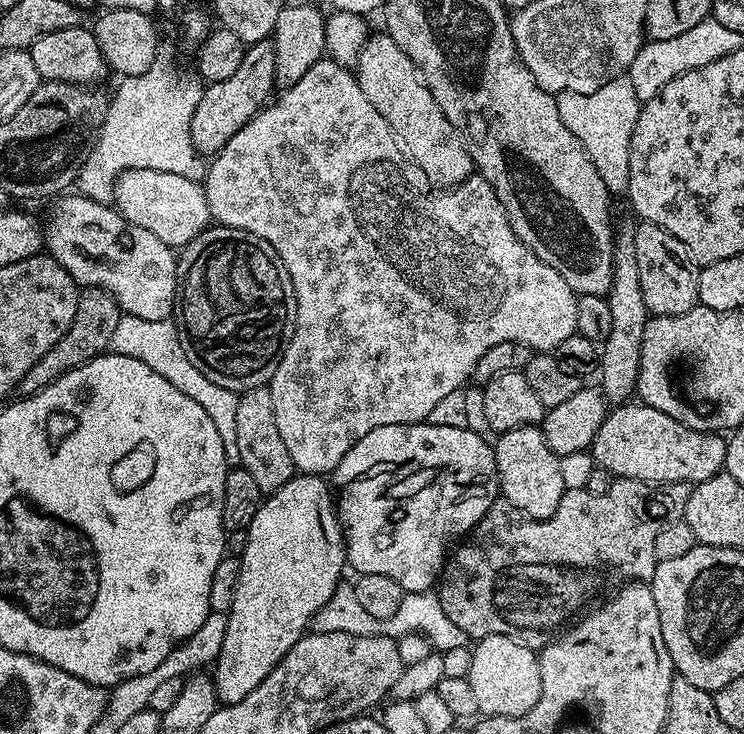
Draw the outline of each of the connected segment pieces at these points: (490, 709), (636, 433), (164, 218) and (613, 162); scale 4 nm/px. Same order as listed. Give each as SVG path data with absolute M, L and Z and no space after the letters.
M487 636L475 641L467 678L478 701L478 713L485 716L521 716L540 697L540 657L529 645L509 636Z
M625 402L609 411L590 451L597 465L613 477L625 476L661 486L691 486L721 472L727 449L723 435L694 430L646 403Z
M127 168L116 179L114 207L134 226L143 226L172 249L183 249L185 244L209 227L208 203L203 187L182 174L166 174L157 168Z
M626 78L606 82L606 86L590 94L562 92L556 96L558 114L566 130L570 130L570 134L582 142L584 153L590 162L594 162L598 174L602 174L609 193L627 193L630 182L630 138L634 134L634 122L638 122L641 103L634 94L634 86Z

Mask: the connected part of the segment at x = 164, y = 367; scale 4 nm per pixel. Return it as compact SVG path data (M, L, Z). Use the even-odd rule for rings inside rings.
M121 315L118 327L110 337L110 350L114 354L126 354L126 358L138 358L138 362L146 362L146 366L162 374L162 378L166 378L170 386L182 390L186 398L194 398L194 402L198 402L198 406L202 406L202 410L210 414L210 422L214 422L222 438L222 450L226 454L229 465L239 465L236 415L240 397L237 393L226 390L226 386L218 386L218 382L210 382L210 378L206 378L206 374L202 374L202 370L198 370L198 366L194 366L194 362L186 358L186 350L182 350L180 341L180 328L172 323L171 319L150 322L146 318Z

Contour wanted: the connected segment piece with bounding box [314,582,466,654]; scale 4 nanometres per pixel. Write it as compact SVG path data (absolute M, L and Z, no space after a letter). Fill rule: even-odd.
M342 582L334 590L330 602L318 610L314 617L314 628L317 632L341 632L342 634L362 634L363 636L391 636L399 638L401 636L419 633L425 637L428 643L437 653L444 653L446 650L454 650L454 646L462 646L466 643L466 637L450 618L446 618L446 610L442 610L442 602L435 591L427 592L406 592L402 598L402 606L394 614L394 618L389 620L379 620L366 614L362 610L358 598L354 594L352 584Z

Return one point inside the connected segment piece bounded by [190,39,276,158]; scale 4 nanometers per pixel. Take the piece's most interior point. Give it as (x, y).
(226, 106)

